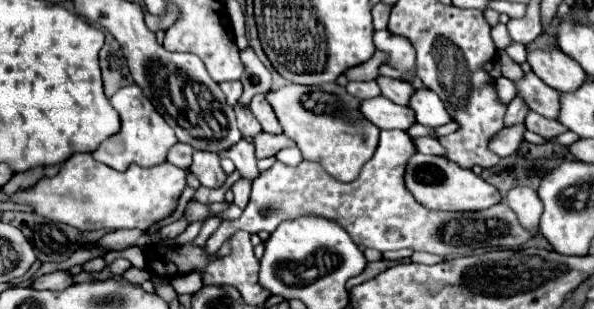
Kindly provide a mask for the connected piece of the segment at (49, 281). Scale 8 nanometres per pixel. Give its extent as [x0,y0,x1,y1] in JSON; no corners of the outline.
[31,272,73,290]

